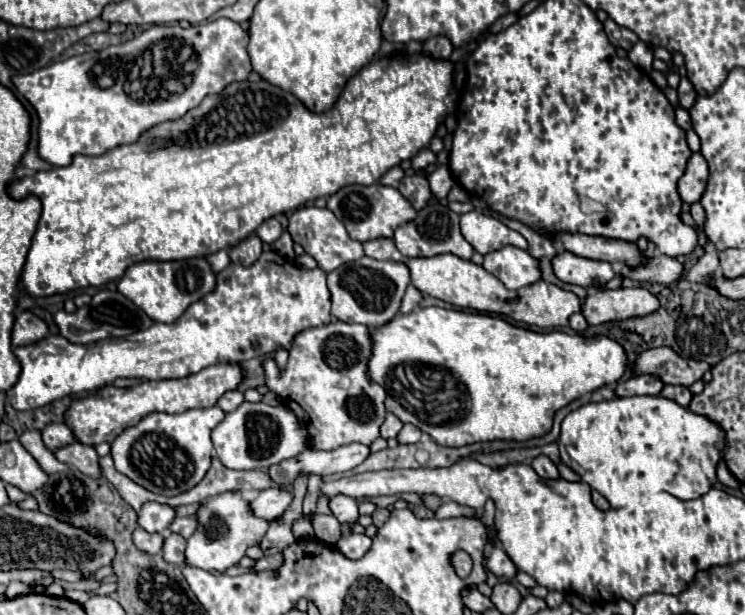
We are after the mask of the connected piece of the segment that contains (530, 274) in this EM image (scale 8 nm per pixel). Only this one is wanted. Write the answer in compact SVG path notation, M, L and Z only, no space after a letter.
M504 247L500 251L488 253L482 267L498 277L508 289L522 289L530 283L542 279L540 263L528 251L518 247Z

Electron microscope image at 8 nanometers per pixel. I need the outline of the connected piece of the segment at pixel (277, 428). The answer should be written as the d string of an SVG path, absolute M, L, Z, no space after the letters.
M242 403L236 411L228 413L226 419L214 427L212 443L220 461L228 469L250 471L264 469L274 463L282 463L302 453L308 447L308 431L302 427L290 407L270 407L266 403Z

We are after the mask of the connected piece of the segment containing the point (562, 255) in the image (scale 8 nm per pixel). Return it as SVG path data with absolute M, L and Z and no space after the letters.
M560 251L552 259L552 267L554 267L554 273L560 281L580 285L580 287L608 283L614 277L610 263L584 259L574 253L568 253L568 251Z

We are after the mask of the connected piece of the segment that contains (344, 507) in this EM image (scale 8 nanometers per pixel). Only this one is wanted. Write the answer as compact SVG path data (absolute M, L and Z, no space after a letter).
M336 495L330 499L330 509L334 513L334 517L340 521L340 523L356 523L358 517L360 517L360 511L358 511L358 501L356 499L350 499L346 495Z

